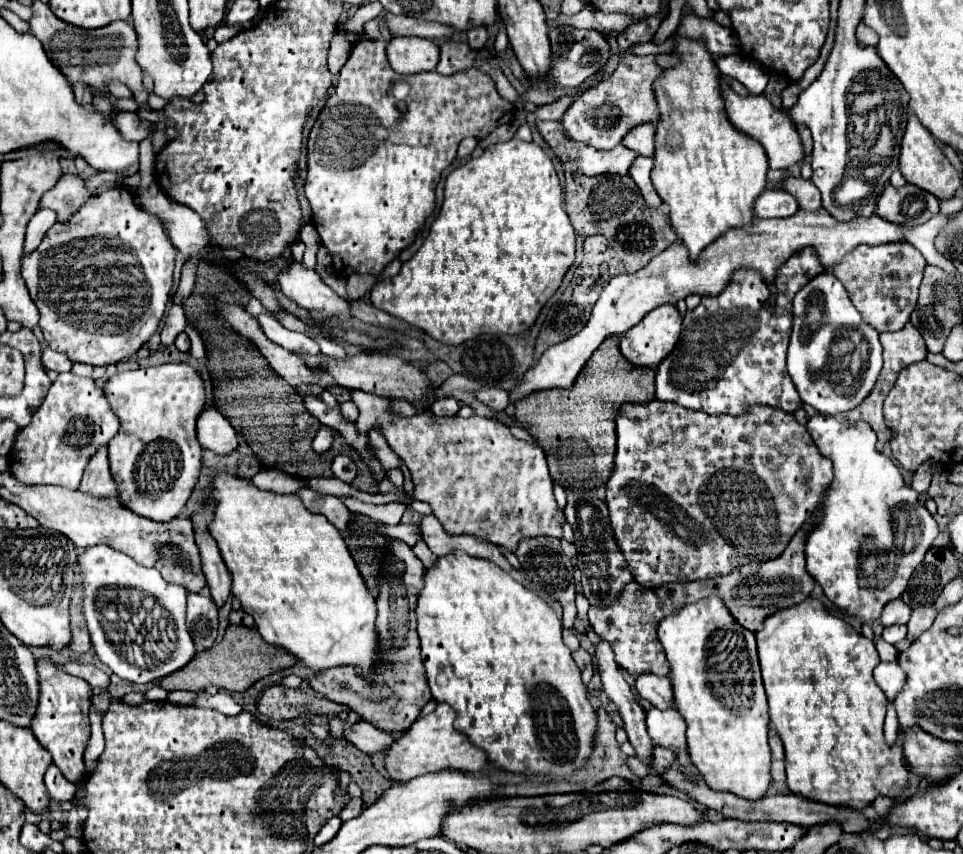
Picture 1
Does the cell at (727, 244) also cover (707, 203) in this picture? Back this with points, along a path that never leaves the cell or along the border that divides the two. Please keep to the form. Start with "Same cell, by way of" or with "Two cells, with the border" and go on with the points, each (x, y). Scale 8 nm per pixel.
Two cells, with the border (701, 254), (718, 237), (725, 235), (726, 231), (748, 224)

